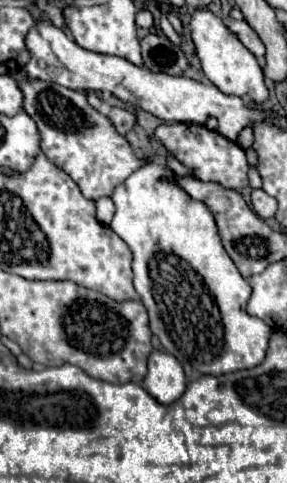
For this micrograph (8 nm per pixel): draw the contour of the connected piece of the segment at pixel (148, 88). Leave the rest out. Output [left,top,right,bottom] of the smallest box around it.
[23,21,269,141]

